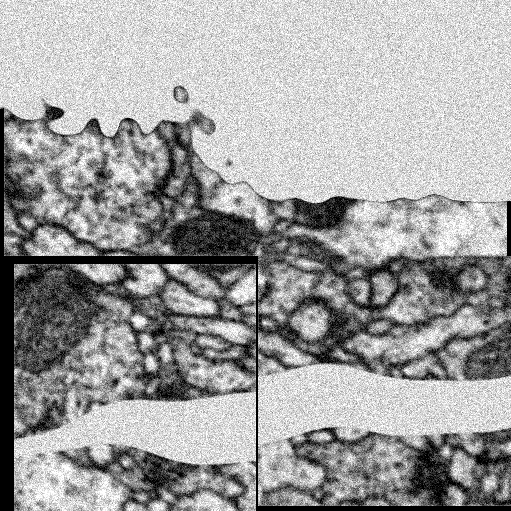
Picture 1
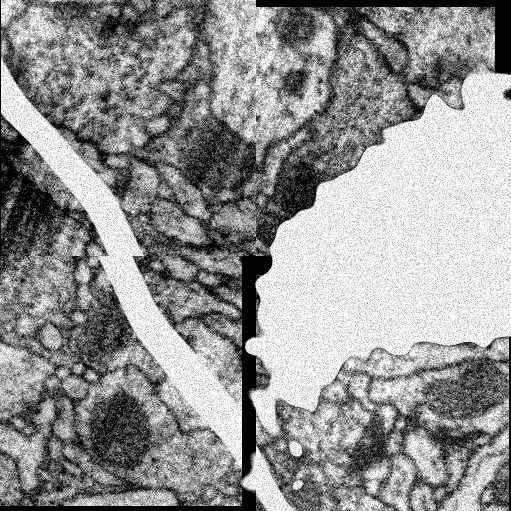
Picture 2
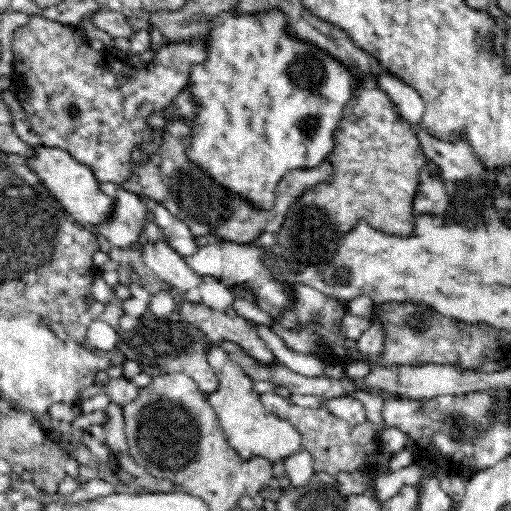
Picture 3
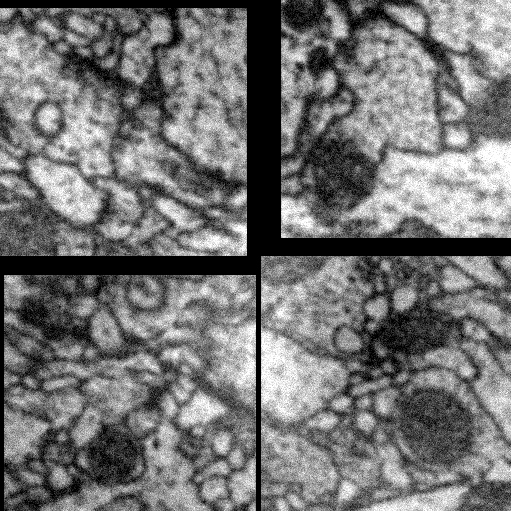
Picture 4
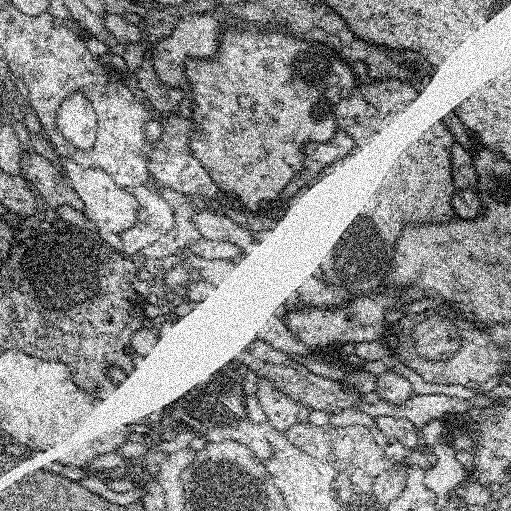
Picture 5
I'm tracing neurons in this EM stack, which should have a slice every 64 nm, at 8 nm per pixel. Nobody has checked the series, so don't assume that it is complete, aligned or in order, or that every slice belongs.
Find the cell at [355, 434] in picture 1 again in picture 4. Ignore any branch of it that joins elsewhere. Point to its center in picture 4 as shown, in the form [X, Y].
[241, 362]

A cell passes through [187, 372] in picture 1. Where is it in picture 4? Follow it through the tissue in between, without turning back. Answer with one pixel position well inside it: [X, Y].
[482, 305]

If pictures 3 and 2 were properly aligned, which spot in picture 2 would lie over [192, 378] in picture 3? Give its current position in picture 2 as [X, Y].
[143, 372]

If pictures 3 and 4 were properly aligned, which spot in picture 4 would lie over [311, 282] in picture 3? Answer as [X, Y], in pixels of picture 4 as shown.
[309, 232]

